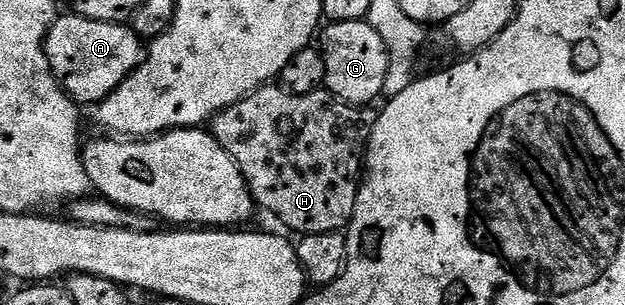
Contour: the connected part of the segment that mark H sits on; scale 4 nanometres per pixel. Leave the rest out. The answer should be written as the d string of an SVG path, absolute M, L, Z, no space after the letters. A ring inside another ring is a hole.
M275 83L251 93L244 101L230 105L215 114L209 122L209 132L225 147L237 163L251 193L252 202L272 213L295 235L343 231L351 223L355 200L359 194L361 174L365 169L367 141L375 126L376 110L348 105L326 88L309 95L293 95Z

